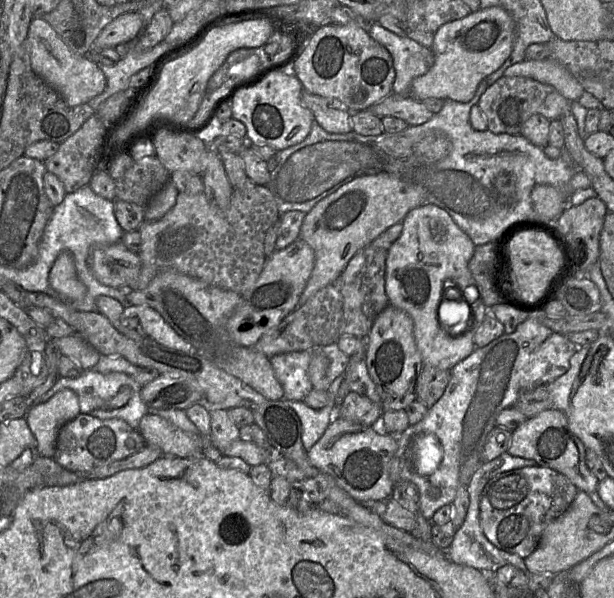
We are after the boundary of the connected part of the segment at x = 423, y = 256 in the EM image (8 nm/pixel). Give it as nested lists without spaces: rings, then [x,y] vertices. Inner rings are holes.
[[[431,204],[422,205],[410,210],[402,220],[403,230],[397,240],[387,250],[385,270],[385,292],[391,305],[402,309],[414,323],[414,340],[421,354],[423,364],[441,370],[451,370],[458,362],[468,357],[476,348],[474,334],[487,314],[479,291],[468,268],[475,245],[472,240],[456,225],[451,216],[442,208]],[[441,301],[463,301],[469,305],[469,320],[465,330],[458,335],[447,333],[438,320],[438,308]]]

